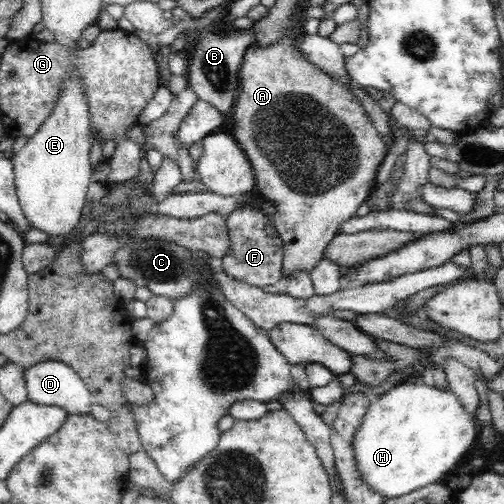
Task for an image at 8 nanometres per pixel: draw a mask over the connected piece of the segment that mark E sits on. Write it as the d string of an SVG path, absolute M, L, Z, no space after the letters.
M72 75L64 82L64 92L52 116L12 160L16 194L25 220L31 228L44 231L48 237L70 236L83 218L82 210L92 184L90 131L87 96L79 76Z

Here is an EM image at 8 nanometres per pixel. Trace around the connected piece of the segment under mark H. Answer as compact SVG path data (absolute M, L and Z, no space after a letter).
M424 382L396 385L368 406L360 426L356 428L352 438L356 471L370 489L380 493L382 499L398 498L423 486L444 481L458 468L460 460L476 440L478 430L474 419L452 391L442 391Z

